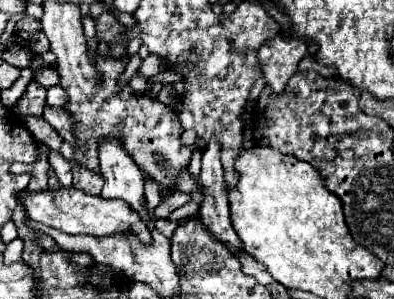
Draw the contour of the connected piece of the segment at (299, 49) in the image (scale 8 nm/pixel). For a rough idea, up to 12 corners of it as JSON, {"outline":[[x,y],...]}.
{"outline":[[281,33],[259,49],[267,85],[283,91],[305,41]]}

